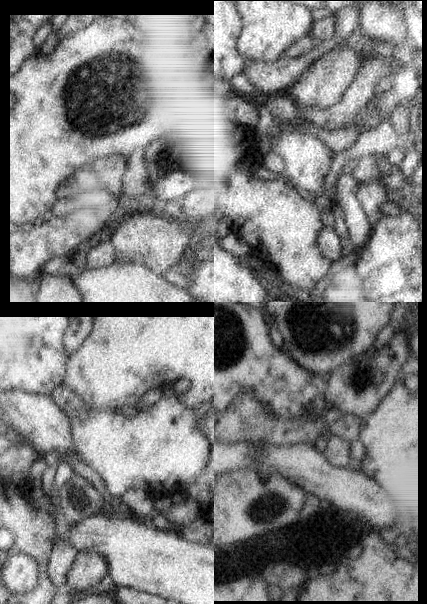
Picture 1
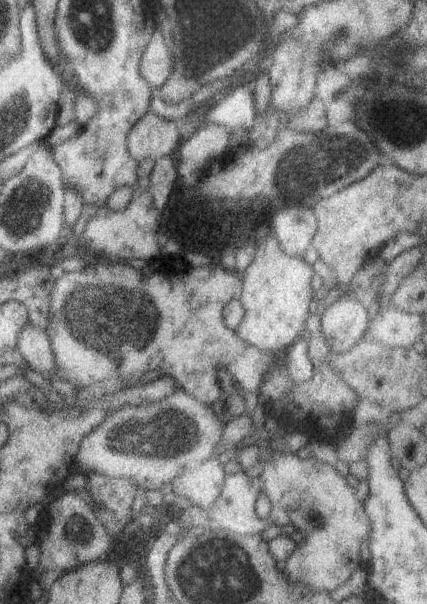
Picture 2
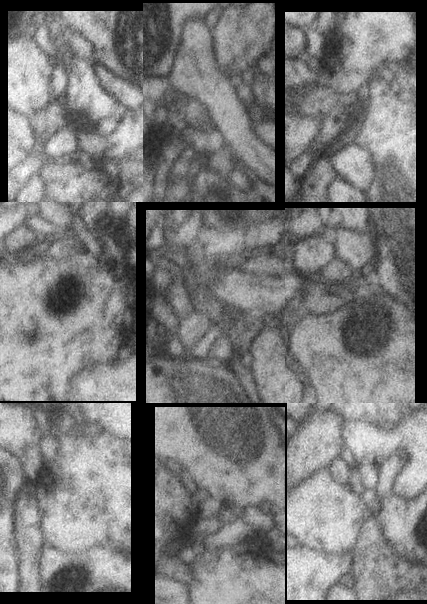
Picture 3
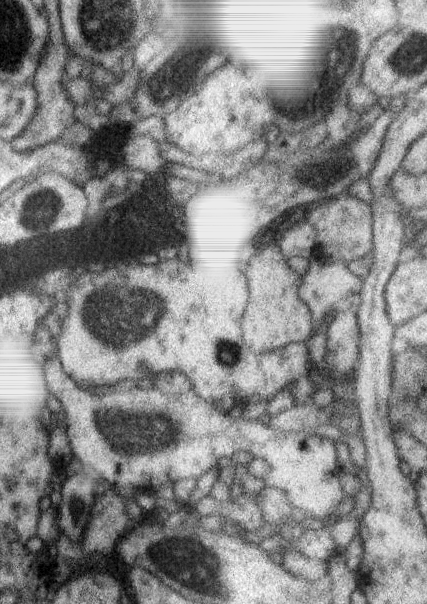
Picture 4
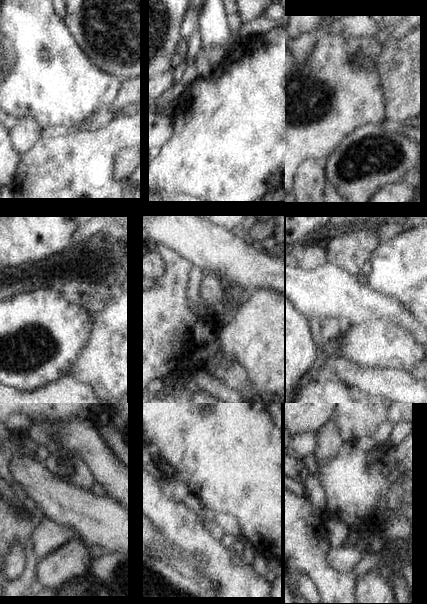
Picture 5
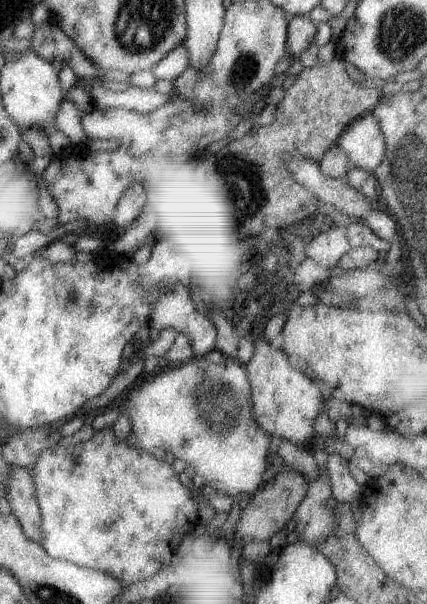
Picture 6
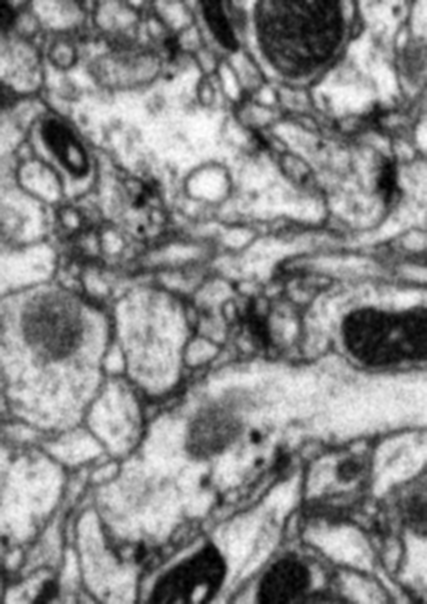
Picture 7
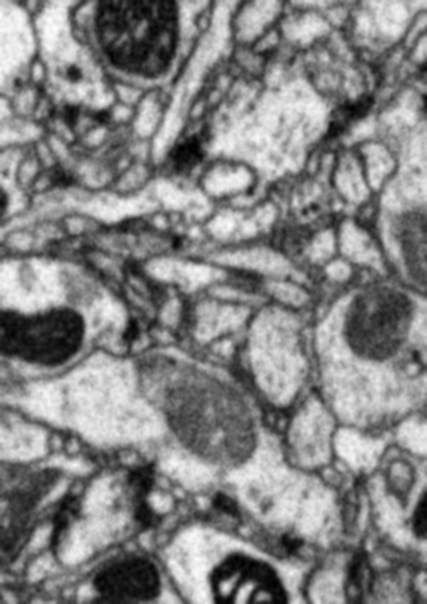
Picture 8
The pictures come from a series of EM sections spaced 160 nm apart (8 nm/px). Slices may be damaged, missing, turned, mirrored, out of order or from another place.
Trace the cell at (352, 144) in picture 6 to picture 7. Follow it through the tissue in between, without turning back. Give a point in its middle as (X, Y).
(38, 180)

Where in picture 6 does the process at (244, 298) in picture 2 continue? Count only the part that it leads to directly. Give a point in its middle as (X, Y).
(284, 402)

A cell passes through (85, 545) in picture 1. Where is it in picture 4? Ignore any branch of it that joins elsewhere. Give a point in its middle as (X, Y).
(224, 573)

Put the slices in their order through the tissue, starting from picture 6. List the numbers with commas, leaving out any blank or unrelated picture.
6, 3, 8, 7, 5, 1, 4, 2

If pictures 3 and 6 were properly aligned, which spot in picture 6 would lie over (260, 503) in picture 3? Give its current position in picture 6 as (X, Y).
(248, 499)

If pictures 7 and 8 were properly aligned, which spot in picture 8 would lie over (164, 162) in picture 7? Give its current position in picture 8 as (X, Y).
(262, 162)

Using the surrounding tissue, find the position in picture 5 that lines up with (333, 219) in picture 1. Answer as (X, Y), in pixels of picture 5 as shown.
(324, 520)

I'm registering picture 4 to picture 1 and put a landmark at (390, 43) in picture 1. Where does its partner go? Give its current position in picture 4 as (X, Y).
(396, 345)

